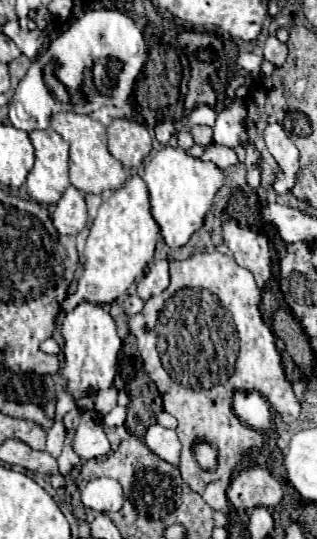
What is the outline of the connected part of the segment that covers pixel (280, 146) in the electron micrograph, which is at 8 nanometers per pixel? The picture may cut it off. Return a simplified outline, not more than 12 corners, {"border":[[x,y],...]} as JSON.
{"border":[[280,124],[264,130],[268,152],[278,164],[272,188],[284,198],[294,188],[298,148]]}

